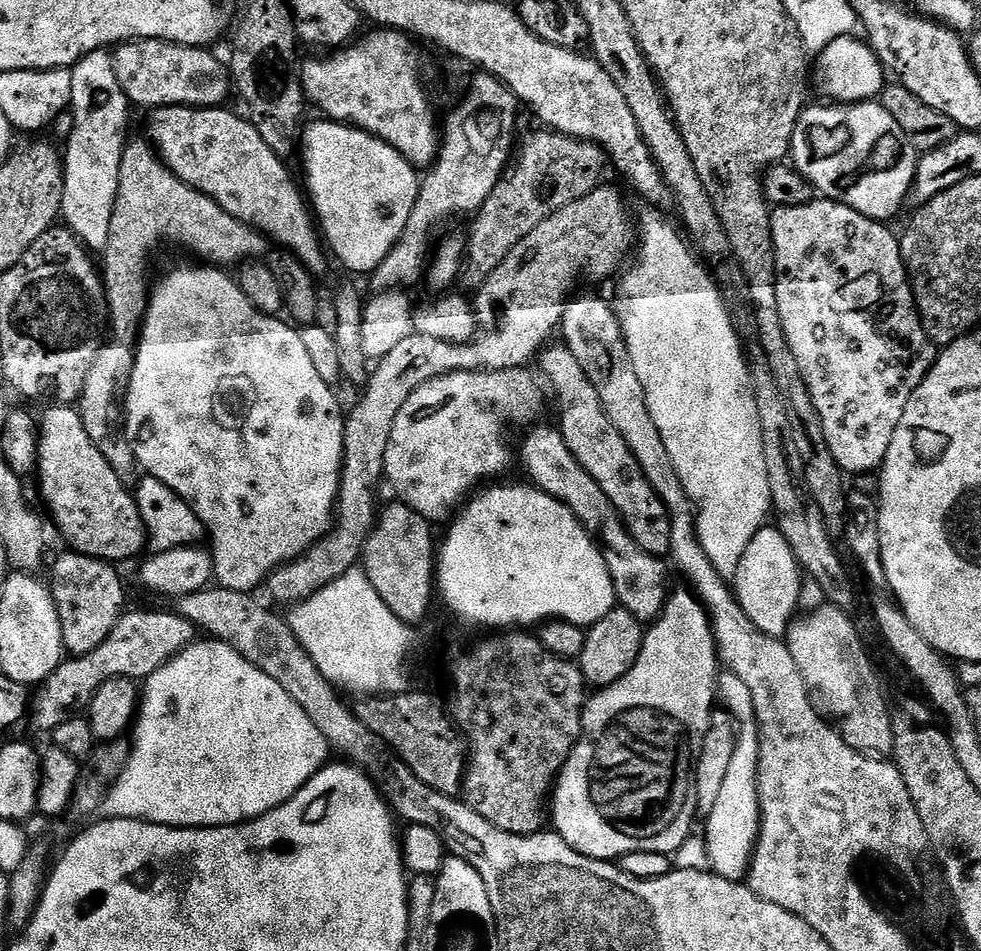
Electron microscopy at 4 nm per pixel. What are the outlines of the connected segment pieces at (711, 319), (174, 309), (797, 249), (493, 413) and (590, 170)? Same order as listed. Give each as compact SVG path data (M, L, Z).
M648 211L652 212L644 212L638 216L638 255L631 261L632 269L630 269L630 264L627 271L619 277L619 280L621 279L620 297L614 300L614 304L618 309L620 325L624 331L624 341L630 350L630 362L634 362L634 370L642 381L642 390L646 390L646 406L650 406L650 418L654 418L654 426L658 426L658 434L662 434L662 442L670 454L670 462L674 462L674 470L678 470L678 478L682 482L686 494L691 498L693 508L696 509L696 533L702 542L702 550L706 550L706 558L710 558L710 562L716 567L720 576L734 578L738 574L738 562L742 562L742 554L746 554L746 546L750 546L754 534L758 534L758 530L765 527L767 520L764 519L767 516L769 519L770 513L773 511L770 482L768 481L770 460L762 450L762 426L758 422L758 402L752 389L752 376L748 372L746 348L742 343L737 325L735 323L732 325L732 316L728 313L728 308L724 305L724 300L720 297L720 292L716 289L711 274L700 265L701 257L690 247L689 241L682 235L681 229L679 227L676 229L660 213L663 211Z
M196 266L200 268L176 268L160 285L153 287L150 292L150 299L146 305L144 314L144 323L140 333L140 339L136 346L136 361L134 362L134 370L132 377L128 383L128 394L122 405L124 409L124 430L130 442L130 446L134 450L134 458L137 465L147 475L158 478L158 482L162 482L166 486L170 486L170 490L174 490L174 494L181 496L184 501L194 510L194 514L198 514L198 518L204 524L204 530L207 539L212 539L210 551L212 553L212 575L215 583L226 590L234 590L235 592L255 593L256 587L263 585L268 577L276 571L277 568L287 564L290 560L296 560L303 556L317 540L321 540L324 533L332 527L334 513L336 511L336 500L340 496L340 471L344 469L344 421L345 417L340 416L340 404L336 401L333 385L324 381L322 374L318 374L318 366L314 366L310 353L306 351L306 346L302 346L302 338L299 331L291 323L283 324L280 318L276 316L267 316L266 313L260 312L250 302L250 298L246 298L246 294L242 294L239 283L235 279L232 280L227 276L225 269L220 266Z
M814 198L802 206L773 207L771 214L778 314L782 314L782 330L786 330L786 342L790 342L790 350L794 350L798 370L802 370L802 378L806 382L806 390L810 390L810 398L814 398L814 407L818 409L818 418L822 418L822 430L826 430L826 446L830 446L834 462L838 462L845 473L875 473L884 466L890 442L894 442L894 430L898 430L898 422L902 422L902 414L906 414L906 402L910 402L912 392L920 385L922 378L926 378L938 355L937 345L932 343L920 321L920 311L916 309L912 284L908 281L908 271L902 262L897 233L892 233L887 223L872 220L866 214L858 214L858 210L850 206L827 198Z
M523 367L501 372L451 372L426 382L426 386L418 386L418 390L406 398L406 406L398 410L398 418L394 418L384 455L384 480L392 483L395 499L430 522L448 522L481 485L503 477L500 475L511 466L512 460L514 464L513 449L511 452L504 441L504 427L531 427L544 412L545 389L528 371Z
M540 130L532 132L519 145L504 177L494 186L494 194L486 198L480 211L471 217L472 229L466 235L466 255L458 277L459 287L479 290L494 274L494 270L542 222L557 208L566 206L578 198L586 198L595 188L601 187L606 165L606 153L591 140L579 140L563 132Z

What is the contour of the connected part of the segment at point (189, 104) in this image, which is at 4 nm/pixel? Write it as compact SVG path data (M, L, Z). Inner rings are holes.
M130 40L112 52L114 74L118 74L118 82L122 82L122 90L128 95L129 101L145 110L154 108L172 108L181 104L187 108L215 108L225 103L228 91L233 91L234 85L230 68L224 64L207 47L188 48L185 44L167 44L164 40Z

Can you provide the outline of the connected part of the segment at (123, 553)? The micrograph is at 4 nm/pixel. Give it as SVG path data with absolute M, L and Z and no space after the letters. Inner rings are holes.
M52 406L40 420L40 492L44 495L44 504L65 540L67 547L73 552L81 552L99 560L117 562L116 560L132 560L146 548L146 533L142 514L136 505L136 497L129 485L120 483L118 474L110 470L110 462L98 454L98 446L86 434L86 426L82 426L79 411L72 406Z

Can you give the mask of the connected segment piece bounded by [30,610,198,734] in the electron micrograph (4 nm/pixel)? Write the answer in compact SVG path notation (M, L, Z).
M125 611L114 626L114 630L110 630L106 642L102 642L102 646L98 646L98 650L94 650L88 656L65 659L48 675L46 683L37 691L41 692L37 696L35 693L34 696L34 707L30 712L30 724L32 720L33 730L51 734L58 726L62 726L62 722L71 720L73 716L81 715L87 709L88 703L94 698L94 694L98 694L98 690L102 690L102 686L106 686L106 682L110 682L114 678L125 676L137 682L147 681L148 677L152 676L162 665L174 659L189 644L196 643L197 639L198 630L186 618L182 618L179 611Z

